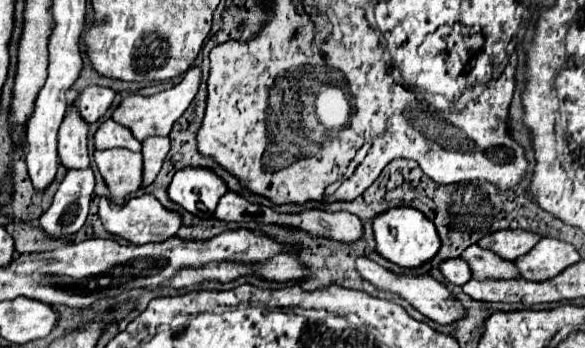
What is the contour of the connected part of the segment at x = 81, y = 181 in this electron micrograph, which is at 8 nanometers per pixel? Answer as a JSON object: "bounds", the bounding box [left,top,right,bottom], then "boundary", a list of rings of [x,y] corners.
{"bounds":[40,169,94,237],"boundary":[[[70,169],[54,195],[54,203],[40,217],[42,229],[50,237],[66,237],[76,233],[88,217],[92,191],[94,191],[92,169],[86,171]]]}

